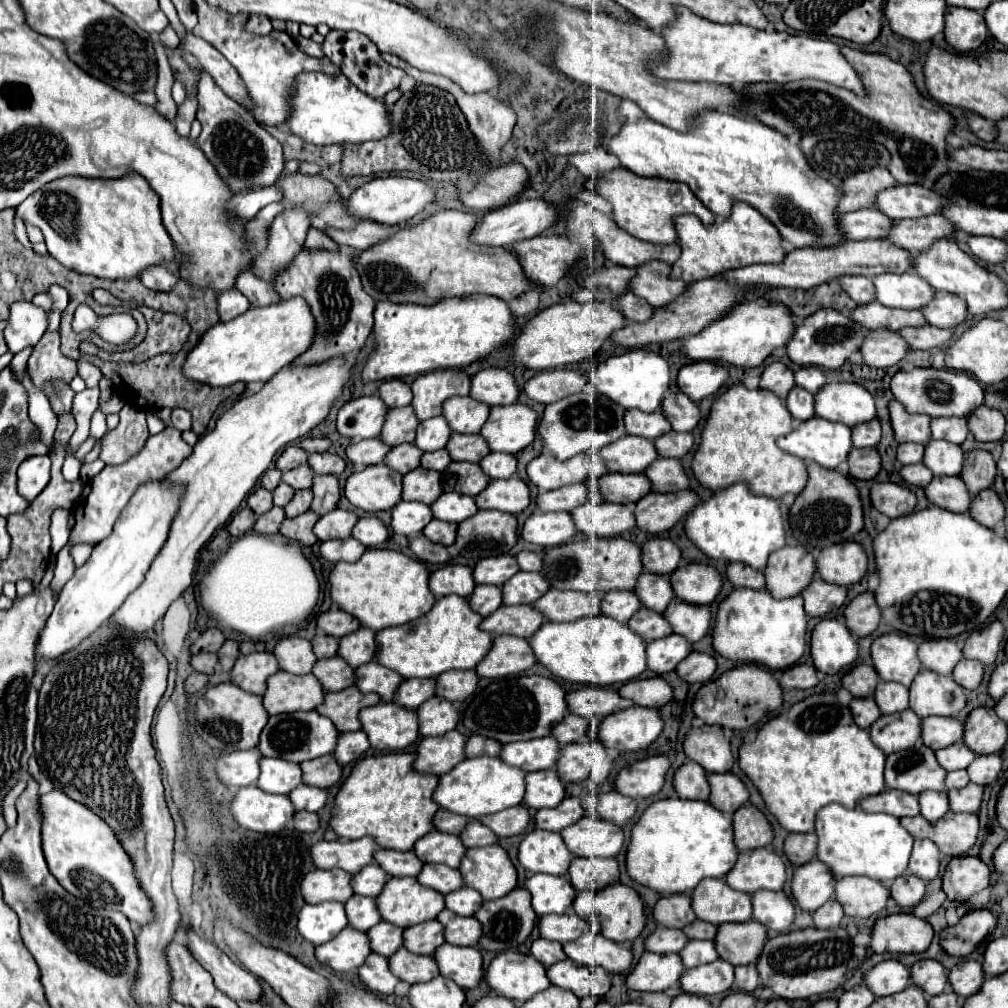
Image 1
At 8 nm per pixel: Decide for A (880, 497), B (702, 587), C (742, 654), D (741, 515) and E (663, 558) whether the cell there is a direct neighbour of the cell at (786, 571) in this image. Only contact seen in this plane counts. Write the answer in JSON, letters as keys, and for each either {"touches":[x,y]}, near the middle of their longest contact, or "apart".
{"A":"apart","B":"apart","C":{"touches":[779,598]},"D":{"touches":[770,553]},"E":"apart"}

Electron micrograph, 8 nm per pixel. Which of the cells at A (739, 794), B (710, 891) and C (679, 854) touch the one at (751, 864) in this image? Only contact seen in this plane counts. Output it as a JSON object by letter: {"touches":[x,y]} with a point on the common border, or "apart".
{"A":"apart","B":{"touches":[735,889]},"C":{"touches":[733,865]}}

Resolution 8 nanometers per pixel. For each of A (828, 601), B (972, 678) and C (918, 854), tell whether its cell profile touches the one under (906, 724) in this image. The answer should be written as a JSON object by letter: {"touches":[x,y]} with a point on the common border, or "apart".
{"A":"apart","B":"apart","C":"apart"}

